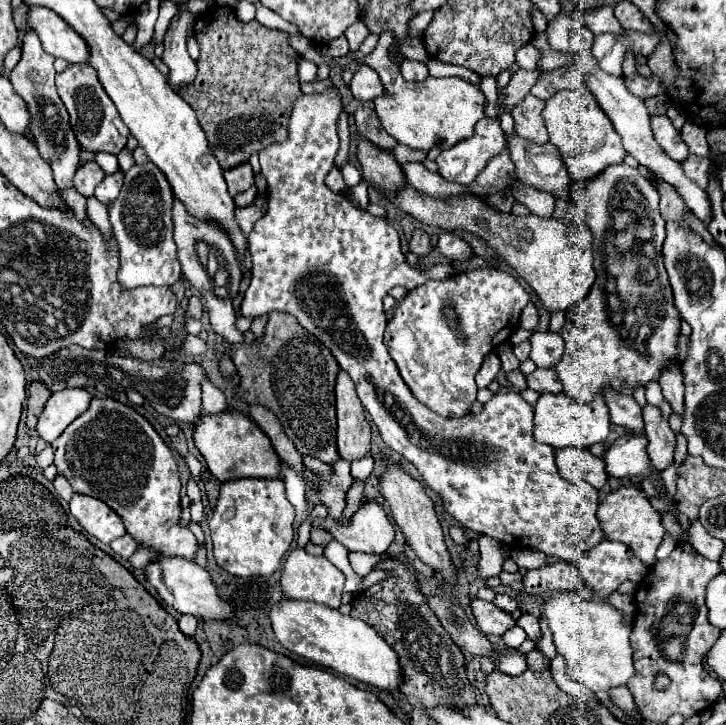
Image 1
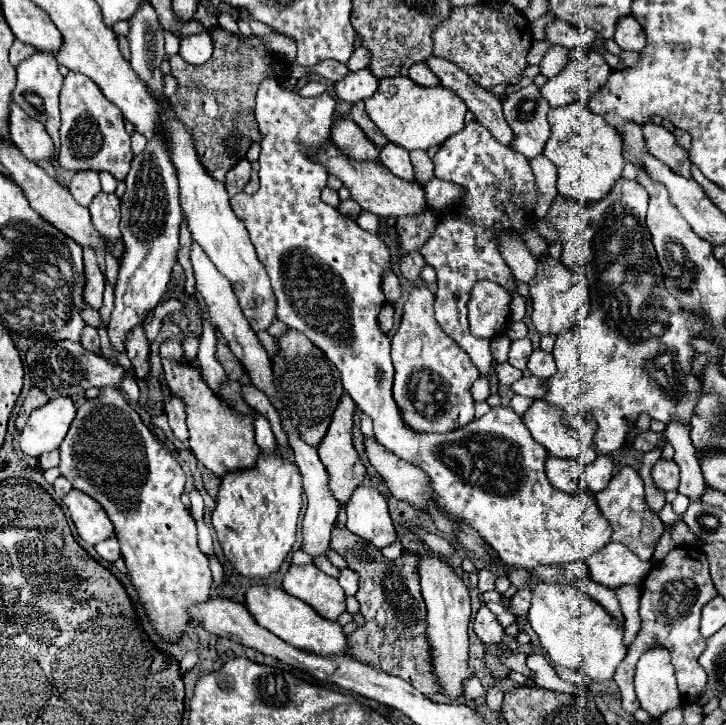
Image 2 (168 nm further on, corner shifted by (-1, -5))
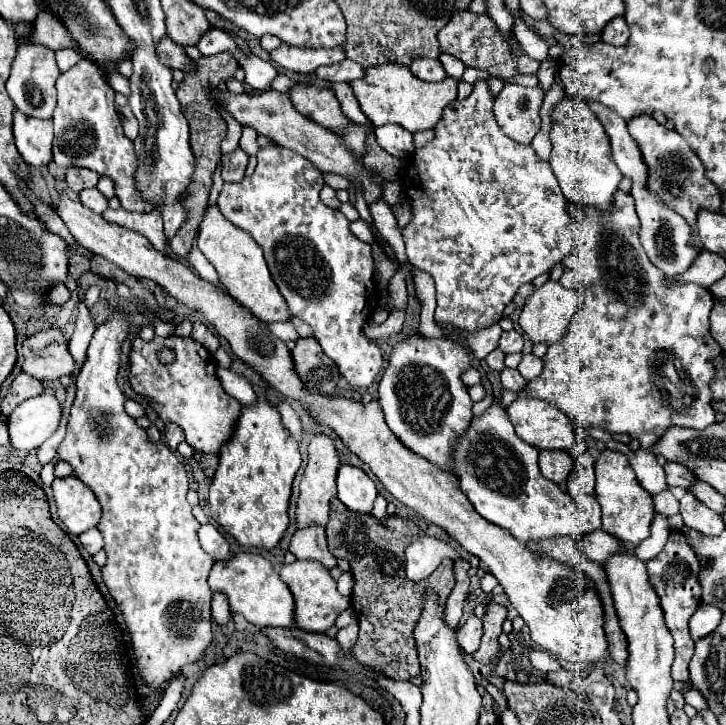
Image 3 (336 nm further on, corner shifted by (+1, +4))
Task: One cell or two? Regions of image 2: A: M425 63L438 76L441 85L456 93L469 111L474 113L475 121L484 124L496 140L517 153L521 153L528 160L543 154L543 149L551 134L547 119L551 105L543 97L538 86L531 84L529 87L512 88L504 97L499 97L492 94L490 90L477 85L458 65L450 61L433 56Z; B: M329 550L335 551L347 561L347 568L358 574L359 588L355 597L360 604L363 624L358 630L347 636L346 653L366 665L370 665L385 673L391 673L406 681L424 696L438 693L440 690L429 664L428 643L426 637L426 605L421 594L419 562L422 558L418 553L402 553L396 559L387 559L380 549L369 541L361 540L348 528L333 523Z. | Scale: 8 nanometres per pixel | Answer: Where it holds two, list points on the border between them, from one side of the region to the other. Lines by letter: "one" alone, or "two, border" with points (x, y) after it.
A: two, border (502, 97), (502, 115), (512, 133), (509, 145)
B: one

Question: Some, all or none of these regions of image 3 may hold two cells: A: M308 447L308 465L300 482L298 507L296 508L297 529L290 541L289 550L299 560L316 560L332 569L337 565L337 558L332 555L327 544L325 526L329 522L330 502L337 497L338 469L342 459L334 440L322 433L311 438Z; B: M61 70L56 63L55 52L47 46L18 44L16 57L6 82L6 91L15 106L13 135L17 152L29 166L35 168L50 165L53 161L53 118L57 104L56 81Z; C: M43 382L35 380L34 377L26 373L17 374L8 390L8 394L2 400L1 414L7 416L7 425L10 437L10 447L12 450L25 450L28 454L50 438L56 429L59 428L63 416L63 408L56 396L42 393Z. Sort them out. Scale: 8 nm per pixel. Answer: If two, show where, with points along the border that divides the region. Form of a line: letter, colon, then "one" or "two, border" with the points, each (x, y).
A: two, border (324, 527), (319, 523), (312, 522), (297, 529)
B: two, border (15, 109), (17, 108), (23, 113), (36, 117), (50, 119)
C: two, border (43, 393), (25, 399), (7, 417)

